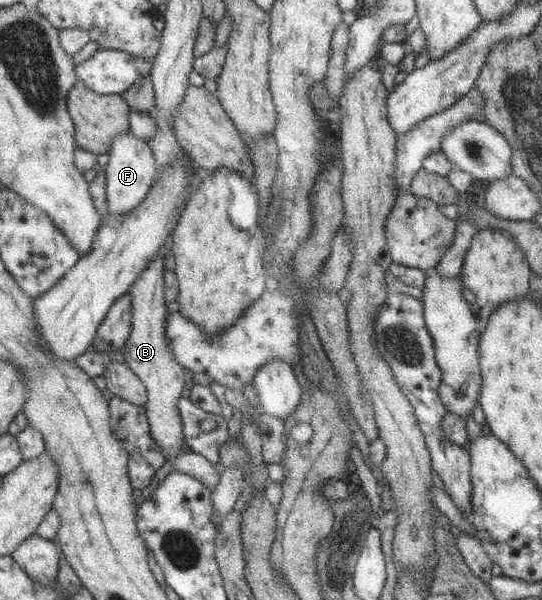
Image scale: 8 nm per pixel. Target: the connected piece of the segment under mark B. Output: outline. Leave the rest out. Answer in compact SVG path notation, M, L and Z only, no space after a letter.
M170 239L155 253L153 260L149 261L146 269L134 280L127 291L131 297L131 330L124 342L123 359L125 364L134 372L135 376L144 384L147 400L144 404L149 434L158 445L160 451L168 453L166 462L181 453L179 445L184 442L182 424L176 400L184 389L184 376L182 368L167 348L164 337L164 326L167 318L166 303L163 298L163 264L164 253L170 249Z

